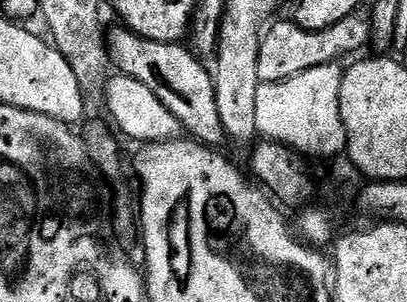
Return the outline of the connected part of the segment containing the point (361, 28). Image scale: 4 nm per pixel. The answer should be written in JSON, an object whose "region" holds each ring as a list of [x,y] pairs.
{"region":[[[350,16],[339,20],[339,24],[322,30],[305,30],[295,20],[274,21],[261,38],[257,57],[258,83],[285,81],[298,76],[301,72],[307,72],[313,66],[336,63],[344,54],[353,54],[356,50],[363,49],[365,45],[368,47],[371,42],[369,18],[361,17]]]}

